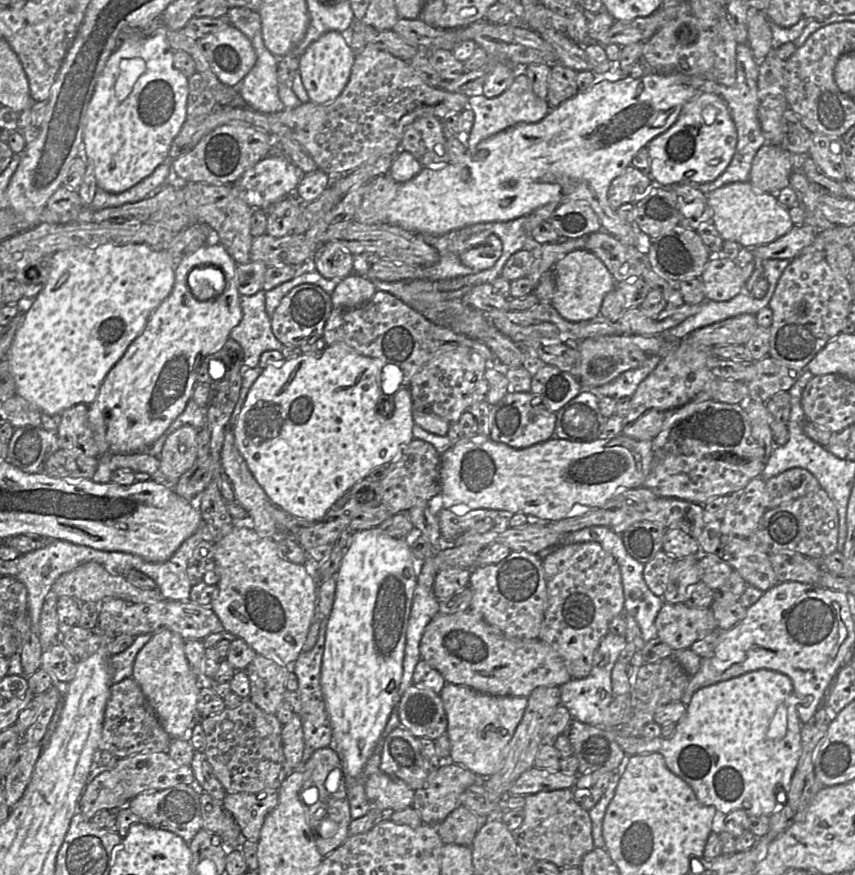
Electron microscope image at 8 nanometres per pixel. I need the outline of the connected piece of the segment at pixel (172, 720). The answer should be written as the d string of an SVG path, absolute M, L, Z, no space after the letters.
M162 629L137 654L132 677L155 710L161 725L173 739L181 739L195 721L195 710L200 689L206 681L199 681L192 671L184 651L184 639L177 633Z

